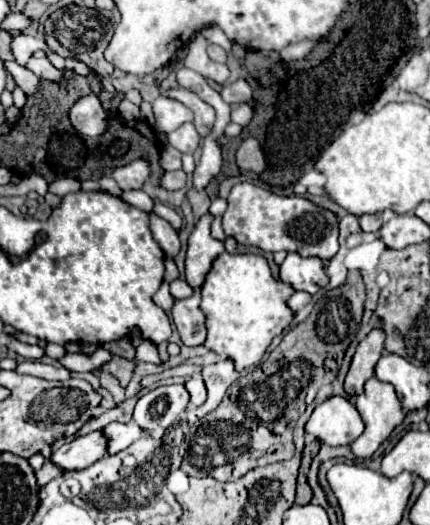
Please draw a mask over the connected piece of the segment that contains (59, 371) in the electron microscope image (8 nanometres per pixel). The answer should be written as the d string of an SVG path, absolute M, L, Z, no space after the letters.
M20 360L16 372L20 374L32 374L44 380L68 380L70 370L60 366L60 364L46 364L40 360Z

